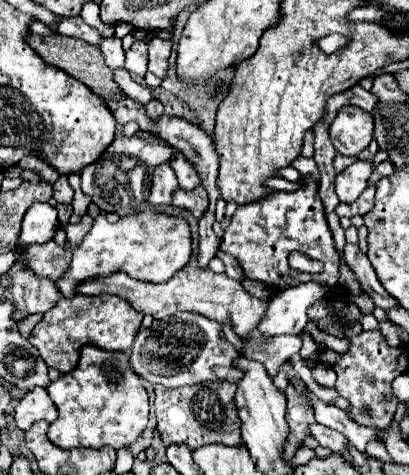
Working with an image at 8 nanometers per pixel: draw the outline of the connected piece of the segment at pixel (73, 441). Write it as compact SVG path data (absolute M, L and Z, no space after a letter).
M84 346L78 366L48 388L60 416L50 424L48 438L60 448L122 448L138 440L148 424L148 392L130 366L130 352L104 352Z

